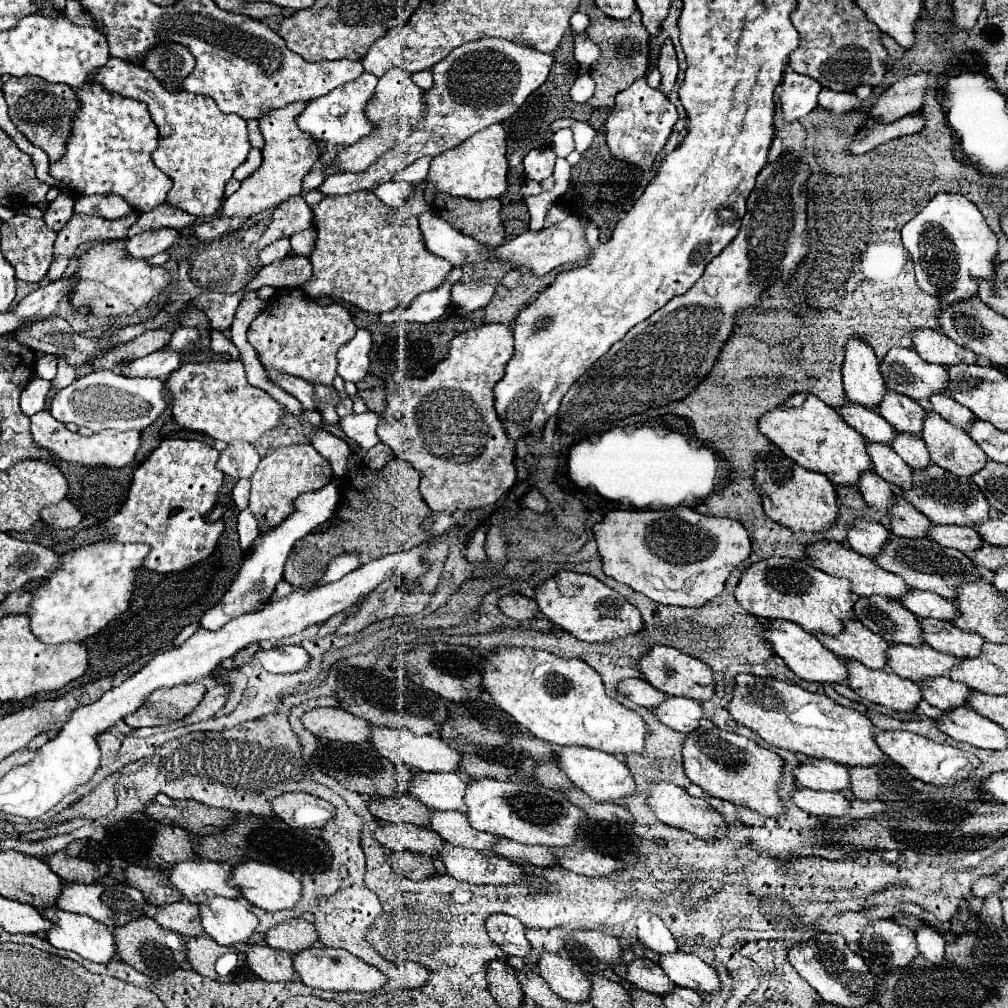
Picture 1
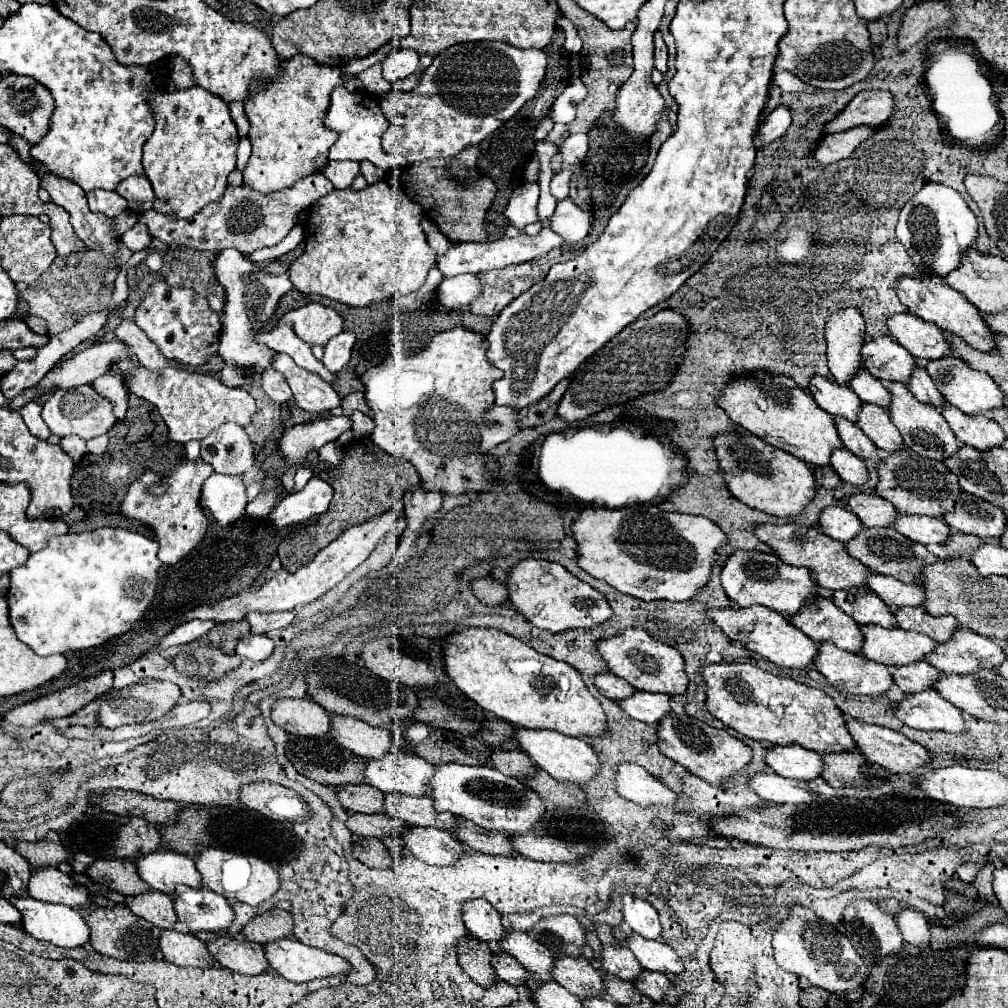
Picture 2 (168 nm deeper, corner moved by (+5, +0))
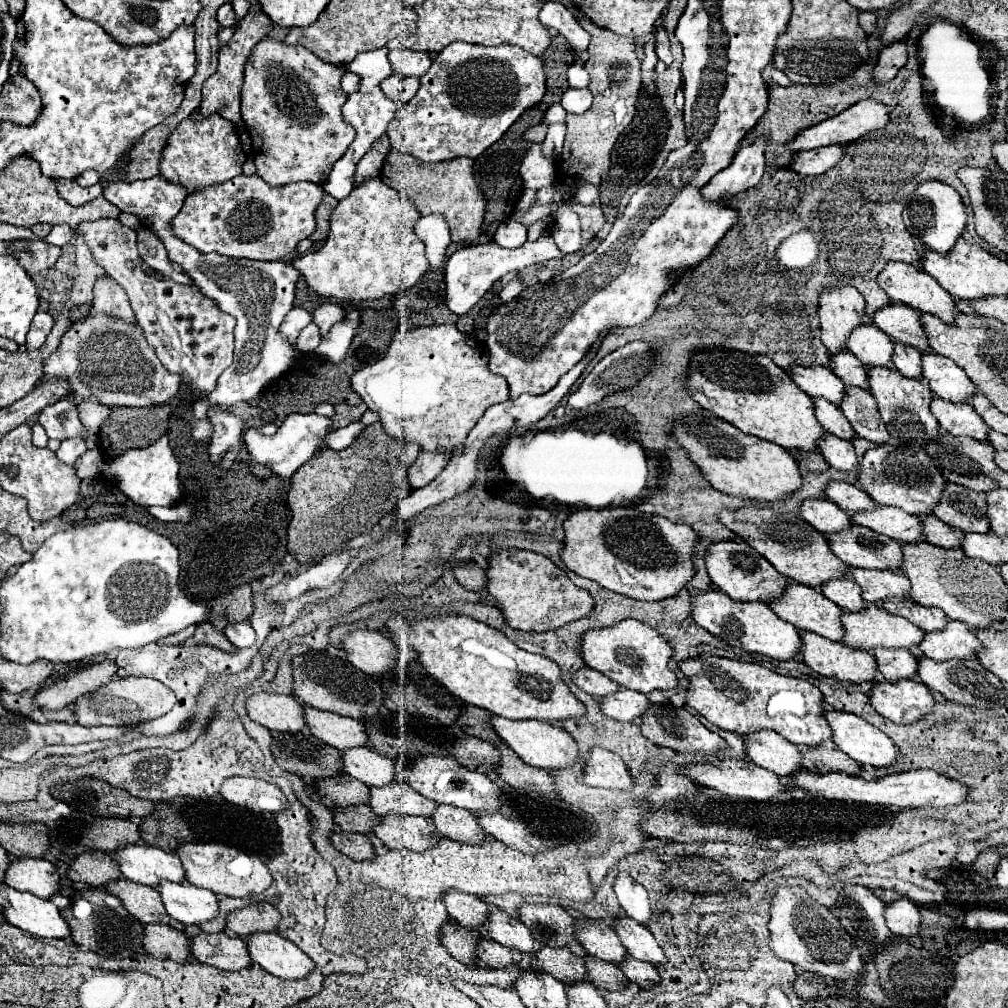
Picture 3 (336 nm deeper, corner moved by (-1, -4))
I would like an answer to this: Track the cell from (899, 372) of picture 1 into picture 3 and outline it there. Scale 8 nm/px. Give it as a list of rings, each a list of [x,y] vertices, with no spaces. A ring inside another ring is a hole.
[[[860,325],[850,335],[848,351],[854,353],[866,367],[892,367],[894,341],[876,325]]]

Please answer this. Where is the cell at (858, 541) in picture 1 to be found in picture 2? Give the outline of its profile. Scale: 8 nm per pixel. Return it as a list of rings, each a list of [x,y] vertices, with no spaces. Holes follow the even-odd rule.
[[[826,507],[826,509],[822,509],[820,517],[818,517],[818,525],[820,525],[822,533],[826,533],[828,537],[832,537],[836,541],[842,541],[842,543],[856,537],[858,531],[862,529],[860,519],[844,507]]]

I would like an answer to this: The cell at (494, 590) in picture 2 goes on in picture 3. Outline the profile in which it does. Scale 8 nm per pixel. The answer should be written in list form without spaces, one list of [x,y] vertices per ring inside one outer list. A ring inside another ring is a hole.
[[[466,563],[466,565],[458,565],[454,569],[454,575],[458,579],[460,585],[464,585],[468,591],[484,591],[488,587],[488,577],[486,577],[486,569],[482,569],[478,563]]]

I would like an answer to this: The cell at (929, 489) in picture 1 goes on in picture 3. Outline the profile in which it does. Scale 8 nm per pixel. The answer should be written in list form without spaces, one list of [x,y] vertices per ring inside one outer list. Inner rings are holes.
[[[878,445],[870,449],[862,459],[860,469],[860,487],[878,503],[900,507],[910,515],[928,517],[938,505],[948,481],[940,473],[940,469],[932,463],[932,459],[924,451],[916,451],[912,447],[902,445]]]

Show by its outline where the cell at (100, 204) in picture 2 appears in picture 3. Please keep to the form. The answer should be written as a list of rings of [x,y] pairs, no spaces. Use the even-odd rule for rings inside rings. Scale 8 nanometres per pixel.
[[[58,179],[56,183],[56,191],[58,195],[68,201],[70,205],[86,205],[88,201],[96,199],[98,195],[102,195],[102,187],[96,183],[92,187],[80,187],[76,181],[68,181],[68,179]]]

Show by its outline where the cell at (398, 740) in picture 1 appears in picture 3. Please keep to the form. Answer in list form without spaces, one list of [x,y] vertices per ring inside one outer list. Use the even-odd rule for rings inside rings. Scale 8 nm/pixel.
[[[306,707],[306,723],[314,737],[340,751],[352,747],[366,747],[368,743],[366,727],[352,717],[342,717],[330,711],[318,711]]]

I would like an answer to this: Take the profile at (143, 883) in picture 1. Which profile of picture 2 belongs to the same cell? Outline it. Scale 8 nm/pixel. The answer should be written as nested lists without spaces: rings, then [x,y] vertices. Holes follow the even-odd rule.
[[[96,859],[86,869],[86,875],[94,883],[100,883],[122,895],[140,895],[148,889],[148,885],[140,881],[136,865],[128,859]]]

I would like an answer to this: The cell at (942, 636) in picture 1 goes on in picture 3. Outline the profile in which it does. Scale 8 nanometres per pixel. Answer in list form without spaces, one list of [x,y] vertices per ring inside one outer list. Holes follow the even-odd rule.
[[[894,597],[894,601],[884,601],[882,603],[884,609],[892,615],[900,615],[904,619],[908,619],[910,623],[914,623],[916,627],[920,627],[926,633],[932,631],[942,631],[948,623],[948,617],[942,613],[942,609],[934,609],[934,607],[922,607],[918,603],[914,603],[912,599],[906,601],[898,601]]]

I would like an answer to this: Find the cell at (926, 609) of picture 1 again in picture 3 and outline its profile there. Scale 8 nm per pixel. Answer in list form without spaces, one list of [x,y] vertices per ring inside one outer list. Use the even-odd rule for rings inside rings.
[[[852,567],[850,575],[862,587],[862,597],[868,603],[882,603],[890,597],[910,597],[910,581],[902,573],[890,571],[866,571]]]

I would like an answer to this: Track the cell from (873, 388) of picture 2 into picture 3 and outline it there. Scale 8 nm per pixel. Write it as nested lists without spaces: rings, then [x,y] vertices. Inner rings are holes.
[[[842,351],[838,355],[832,355],[832,371],[846,383],[860,389],[870,389],[870,379],[866,375],[866,367],[850,353]]]

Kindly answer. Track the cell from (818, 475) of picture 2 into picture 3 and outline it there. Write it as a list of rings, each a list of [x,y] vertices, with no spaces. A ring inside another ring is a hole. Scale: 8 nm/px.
[[[800,451],[800,457],[798,457],[800,465],[810,471],[810,473],[820,473],[820,471],[826,471],[830,465],[824,461],[824,457],[818,453],[818,451]]]

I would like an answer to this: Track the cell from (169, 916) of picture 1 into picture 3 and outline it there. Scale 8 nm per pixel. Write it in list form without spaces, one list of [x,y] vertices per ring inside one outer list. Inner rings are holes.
[[[120,877],[118,881],[110,881],[106,891],[120,897],[126,911],[132,913],[140,923],[168,923],[168,913],[162,905],[162,897],[154,887],[138,885]]]

